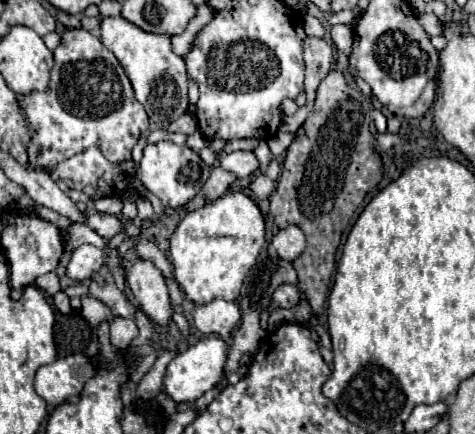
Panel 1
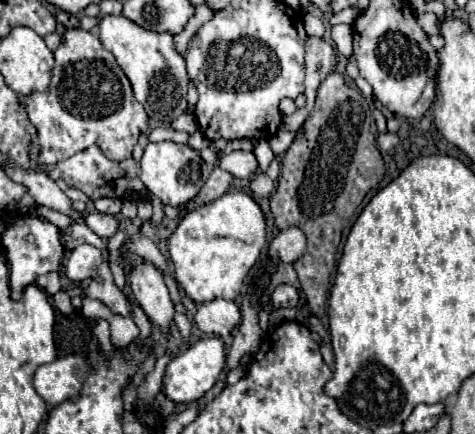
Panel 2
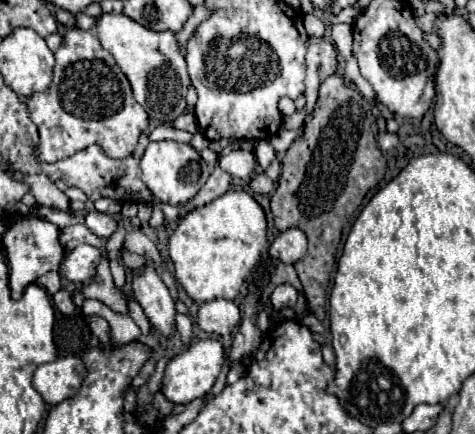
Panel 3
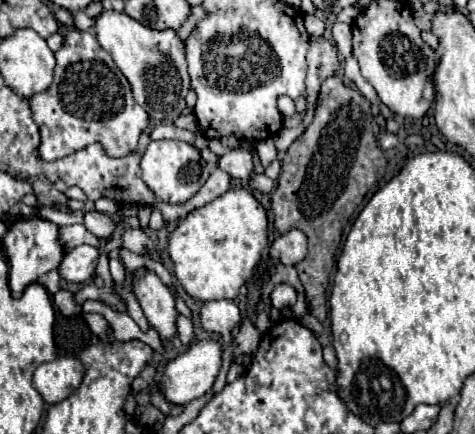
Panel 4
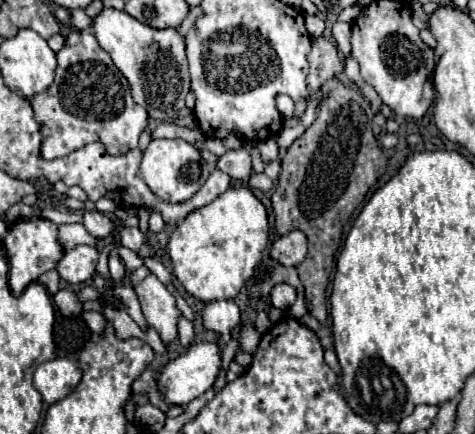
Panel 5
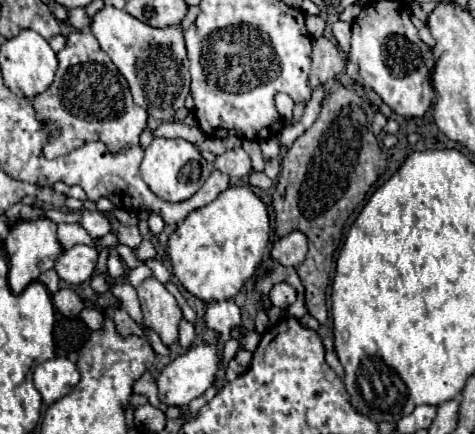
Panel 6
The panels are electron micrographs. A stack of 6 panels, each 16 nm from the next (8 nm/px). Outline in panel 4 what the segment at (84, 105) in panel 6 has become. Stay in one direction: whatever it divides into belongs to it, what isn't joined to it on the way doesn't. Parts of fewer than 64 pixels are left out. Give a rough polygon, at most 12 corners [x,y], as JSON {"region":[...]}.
{"region":[[74,28],[30,98],[42,160],[136,148],[148,114],[96,36]]}

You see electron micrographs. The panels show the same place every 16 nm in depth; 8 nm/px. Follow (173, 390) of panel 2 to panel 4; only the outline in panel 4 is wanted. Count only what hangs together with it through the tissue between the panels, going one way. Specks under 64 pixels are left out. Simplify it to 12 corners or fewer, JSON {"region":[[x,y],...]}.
{"region":[[214,340],[192,344],[158,382],[170,404],[206,394],[222,368]]}

